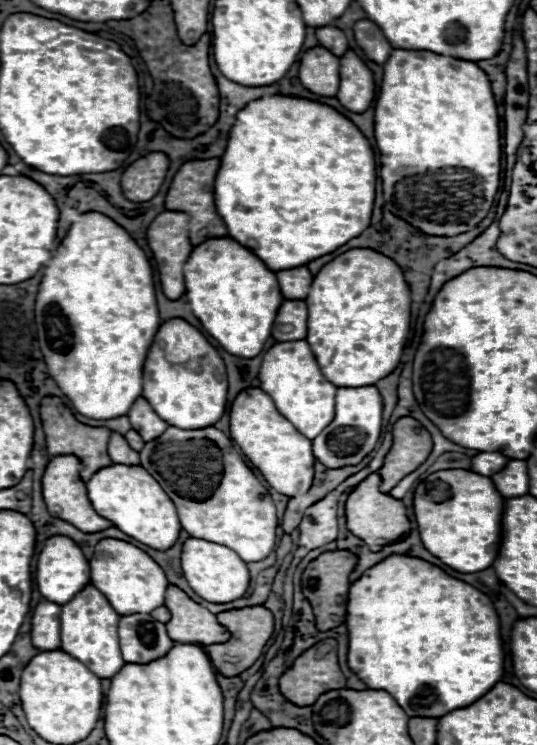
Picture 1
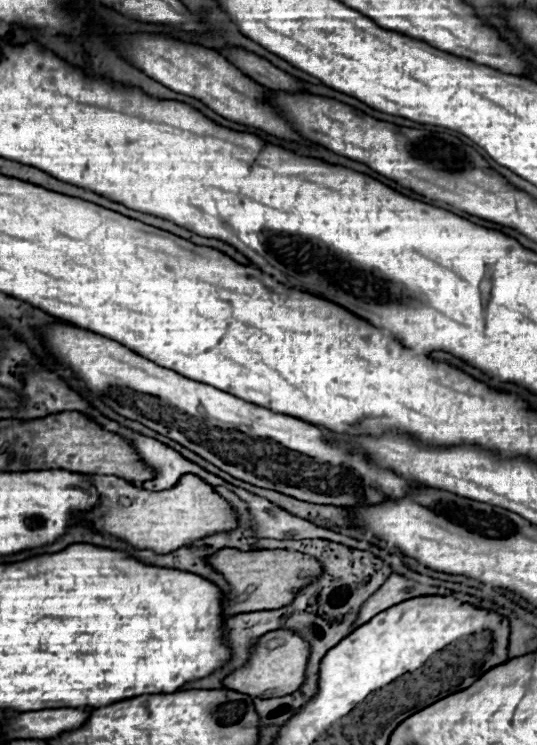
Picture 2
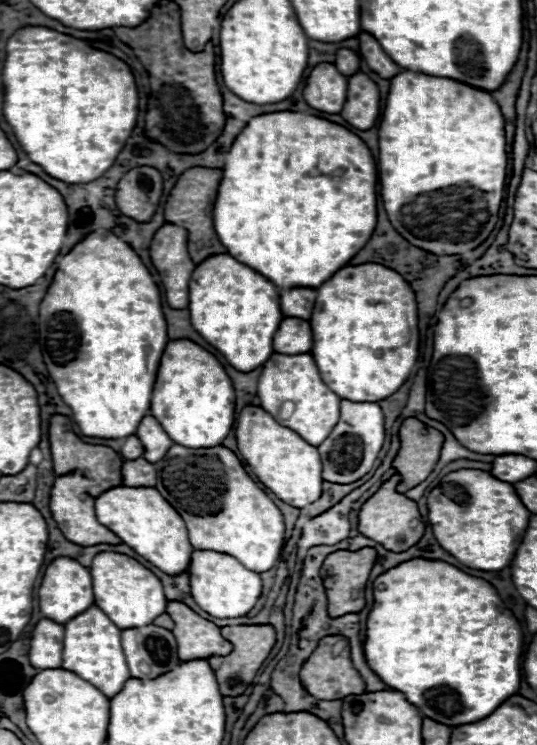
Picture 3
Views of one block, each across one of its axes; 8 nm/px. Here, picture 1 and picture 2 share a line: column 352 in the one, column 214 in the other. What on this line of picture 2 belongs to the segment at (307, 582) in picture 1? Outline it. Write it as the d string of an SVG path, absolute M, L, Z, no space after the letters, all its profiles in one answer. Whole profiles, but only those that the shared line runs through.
M224 548L216 554L208 556L206 562L220 572L228 584L232 586L232 592L238 594L238 604L234 604L234 596L224 598L224 616L236 616L242 612L258 612L258 610L272 610L282 608L284 604L290 604L294 600L294 594L304 588L304 584L310 584L316 580L316 576L322 574L322 564L300 552L292 550L250 550L242 552L236 548Z

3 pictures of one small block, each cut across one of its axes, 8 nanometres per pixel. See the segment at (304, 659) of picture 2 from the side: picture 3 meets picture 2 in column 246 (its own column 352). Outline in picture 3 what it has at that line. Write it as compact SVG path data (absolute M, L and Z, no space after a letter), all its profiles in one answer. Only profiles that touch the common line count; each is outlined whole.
M326 636L318 642L318 648L312 652L312 656L306 660L300 672L300 680L306 686L306 690L322 700L342 700L350 694L364 694L366 684L358 670L354 668L350 660L350 646L344 636Z

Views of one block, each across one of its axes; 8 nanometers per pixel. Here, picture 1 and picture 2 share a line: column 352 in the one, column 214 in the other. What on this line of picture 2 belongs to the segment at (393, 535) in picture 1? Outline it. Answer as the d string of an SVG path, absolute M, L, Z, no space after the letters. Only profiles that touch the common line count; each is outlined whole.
M88 474L88 480L96 486L100 502L94 510L80 514L78 520L88 522L92 528L106 536L122 538L136 548L148 548L158 554L168 554L200 538L230 532L238 526L234 508L226 504L226 500L218 492L214 492L210 484L192 474L184 474L174 488L160 492L136 488L126 480L104 474Z

